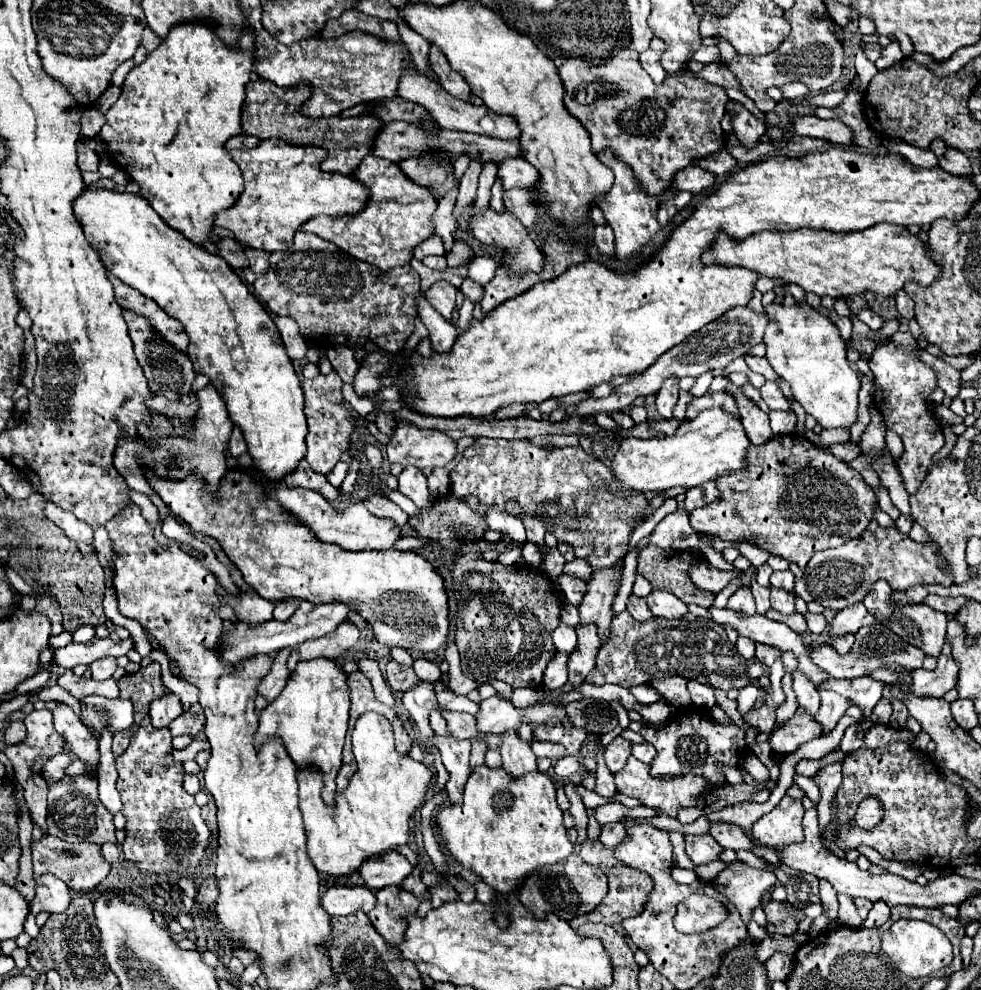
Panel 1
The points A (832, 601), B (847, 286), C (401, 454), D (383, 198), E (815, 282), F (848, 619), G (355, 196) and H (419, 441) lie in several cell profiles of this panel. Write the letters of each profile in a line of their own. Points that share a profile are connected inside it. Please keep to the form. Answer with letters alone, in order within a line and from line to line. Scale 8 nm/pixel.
A
B E
C H
D
F
G

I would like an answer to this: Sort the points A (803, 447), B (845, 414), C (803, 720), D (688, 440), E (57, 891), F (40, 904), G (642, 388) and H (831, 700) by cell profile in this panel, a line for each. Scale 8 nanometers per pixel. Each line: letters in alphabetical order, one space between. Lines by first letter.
A
B
C
D
E F
G
H

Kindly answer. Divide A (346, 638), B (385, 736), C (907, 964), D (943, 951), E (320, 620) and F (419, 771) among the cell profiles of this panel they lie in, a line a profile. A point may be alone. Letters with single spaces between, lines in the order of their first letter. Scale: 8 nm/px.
A
B F
C D
E

